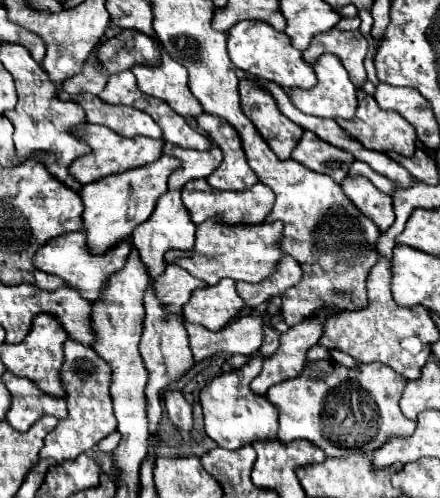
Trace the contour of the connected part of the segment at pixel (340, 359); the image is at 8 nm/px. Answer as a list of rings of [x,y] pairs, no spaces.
[[[332,349],[329,351],[331,359],[336,363],[342,364],[348,368],[354,368],[357,366],[356,360],[347,353],[344,353],[338,349]]]

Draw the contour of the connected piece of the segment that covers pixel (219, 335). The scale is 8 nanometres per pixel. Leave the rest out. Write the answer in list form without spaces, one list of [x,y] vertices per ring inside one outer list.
[[[242,316],[230,322],[220,332],[210,332],[204,326],[186,324],[190,334],[190,350],[196,362],[202,362],[218,352],[226,354],[254,354],[262,344],[262,318]]]

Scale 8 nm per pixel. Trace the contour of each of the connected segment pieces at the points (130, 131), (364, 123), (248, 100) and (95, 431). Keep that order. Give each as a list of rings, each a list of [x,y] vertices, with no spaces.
[[[60,90],[58,96],[62,100],[76,100],[84,108],[90,124],[108,126],[126,138],[134,138],[134,136],[162,138],[160,126],[148,114],[144,114],[132,106],[112,106],[90,92],[68,94],[68,92]]]
[[[362,88],[356,90],[356,98],[358,98],[358,110],[356,116],[352,120],[338,120],[338,124],[348,130],[358,142],[362,142],[366,148],[370,150],[378,150],[378,152],[388,152],[394,150],[402,156],[412,156],[412,152],[416,150],[414,140],[416,140],[416,130],[412,128],[412,124],[408,124],[398,112],[394,110],[382,110],[374,96],[368,96]]]
[[[248,78],[240,80],[240,98],[244,114],[252,120],[256,130],[274,150],[274,154],[280,160],[290,158],[290,152],[300,142],[304,128],[284,118],[272,94],[254,80]]]
[[[68,340],[64,344],[64,356],[66,360],[62,366],[62,382],[68,392],[68,416],[64,420],[58,420],[58,426],[46,436],[46,444],[40,452],[40,458],[54,458],[56,462],[78,458],[80,454],[92,450],[102,438],[116,430],[116,418],[112,414],[112,402],[108,394],[112,378],[112,368],[108,366],[108,362],[102,360],[94,352],[94,348],[74,340]]]

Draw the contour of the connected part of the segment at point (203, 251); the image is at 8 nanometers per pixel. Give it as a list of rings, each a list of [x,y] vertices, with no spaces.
[[[210,218],[197,227],[194,250],[172,250],[166,254],[166,264],[178,264],[188,270],[192,276],[204,280],[208,286],[218,284],[222,278],[260,282],[274,272],[276,262],[282,252],[278,242],[282,236],[280,222],[262,222],[262,224],[224,224],[222,220]]]

